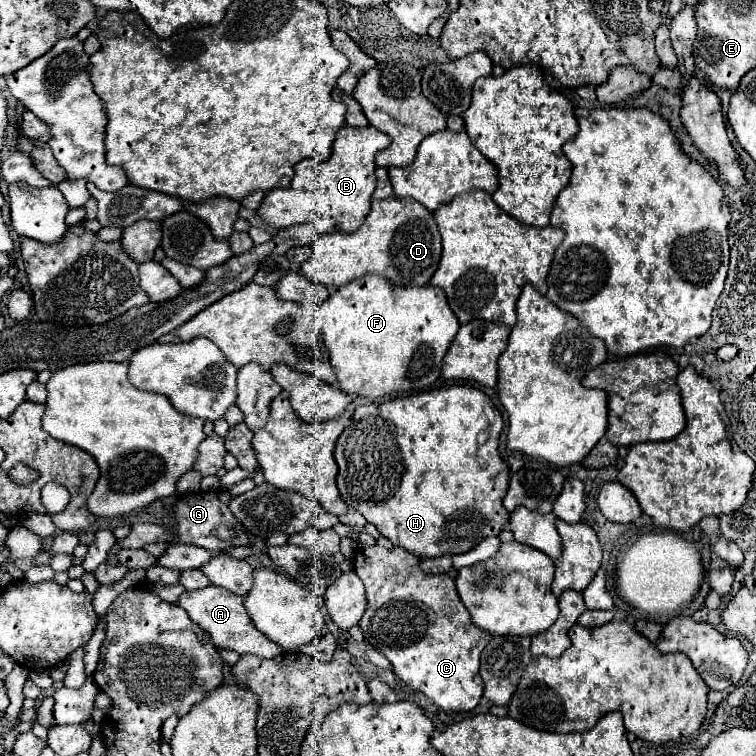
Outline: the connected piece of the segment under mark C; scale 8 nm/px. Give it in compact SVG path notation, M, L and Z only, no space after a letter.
M379 546L359 548L359 550L357 550L357 554L355 554L355 572L357 572L357 576L363 580L365 590L367 590L367 610L365 610L365 614L363 614L361 622L359 622L359 626L361 626L363 634L365 634L365 640L367 640L371 646L375 646L385 658L389 658L389 662L391 662L391 666L393 666L393 672L395 672L405 684L409 684L409 686L415 688L417 692L423 692L427 698L431 698L431 700L433 700L439 708L443 708L445 712L469 712L469 710L473 710L473 708L479 704L481 696L483 696L483 680L481 680L481 676L479 676L479 656L481 656L483 648L489 644L491 634L485 632L485 630L481 630L481 628L477 628L477 626L473 626L471 616L469 616L469 612L465 610L465 606L461 604L459 594L457 594L457 590L455 590L455 580L453 580L449 574L425 574L425 572L421 572L421 570L419 570L419 560L417 560L413 554L409 554L407 550L401 550L401 548L391 548L391 550L387 550L387 548L379 548Z

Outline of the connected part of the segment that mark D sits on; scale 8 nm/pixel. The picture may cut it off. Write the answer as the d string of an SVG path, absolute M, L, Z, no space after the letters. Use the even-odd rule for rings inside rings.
M411 198L373 200L363 226L353 234L321 234L301 274L327 288L341 288L357 278L377 274L393 286L425 286L439 266L441 236L433 214Z

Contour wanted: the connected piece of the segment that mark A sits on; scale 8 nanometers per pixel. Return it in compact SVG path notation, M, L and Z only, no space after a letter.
M207 586L203 590L183 592L177 604L189 614L189 618L195 624L199 624L209 634L211 642L217 648L233 650L237 654L255 654L259 658L275 658L277 654L281 654L281 648L275 642L271 642L269 638L265 638L265 634L261 634L253 626L243 598L225 590L225 588L221 588L221 586Z

